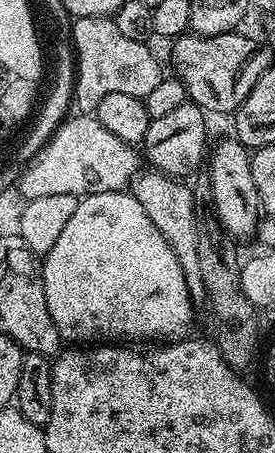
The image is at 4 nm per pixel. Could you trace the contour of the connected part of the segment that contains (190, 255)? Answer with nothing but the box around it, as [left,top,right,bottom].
[132,171,205,303]

